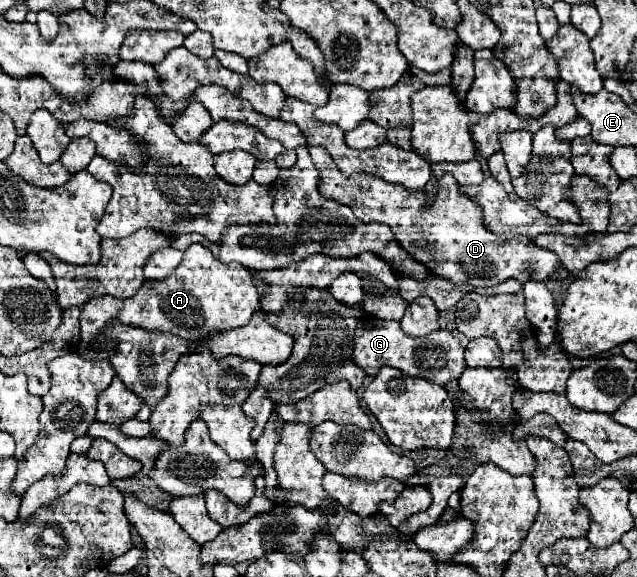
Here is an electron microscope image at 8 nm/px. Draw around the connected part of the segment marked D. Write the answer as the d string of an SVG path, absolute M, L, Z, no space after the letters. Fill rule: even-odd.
M310 146L310 156L312 156L312 162L320 174L320 194L322 196L328 196L328 198L334 198L336 202L340 204L346 204L352 208L354 216L364 222L364 224L370 224L370 222L378 222L378 224L388 224L394 232L394 236L400 240L398 244L418 262L422 264L434 264L434 272L432 274L438 274L446 280L452 280L454 284L462 284L466 280L472 280L472 278L482 278L482 288L490 288L490 286L498 286L500 282L504 280L518 280L518 282L528 282L528 280L538 280L538 282L548 282L552 278L552 274L562 268L560 264L560 258L544 248L536 248L536 244L532 244L528 238L520 236L520 238L510 238L506 240L504 236L498 236L498 234L492 234L484 228L482 224L482 212L480 208L466 196L460 196L458 192L458 182L454 176L446 174L442 180L440 180L440 192L434 200L432 206L426 206L424 208L424 192L408 192L404 190L402 186L398 184L388 184L372 174L356 174L356 176L344 176L342 172L338 172L336 164L330 160L328 152L320 146Z

